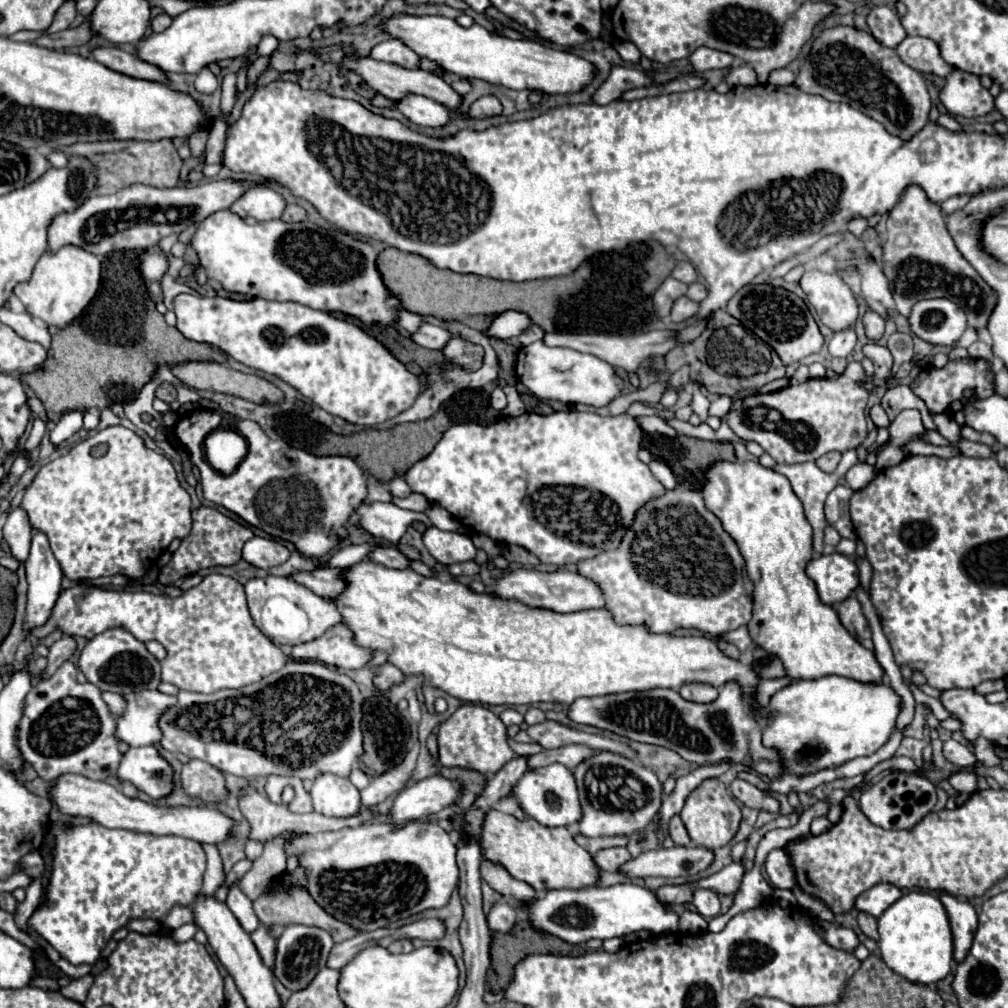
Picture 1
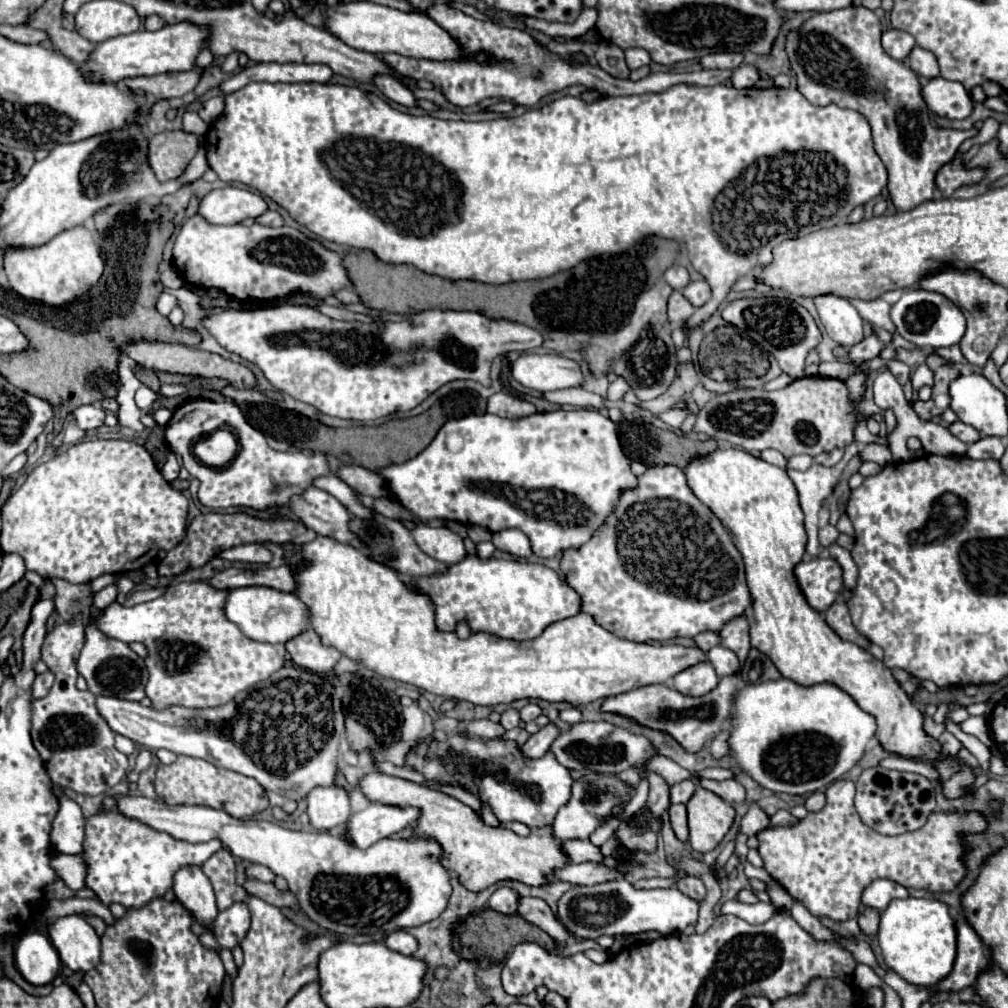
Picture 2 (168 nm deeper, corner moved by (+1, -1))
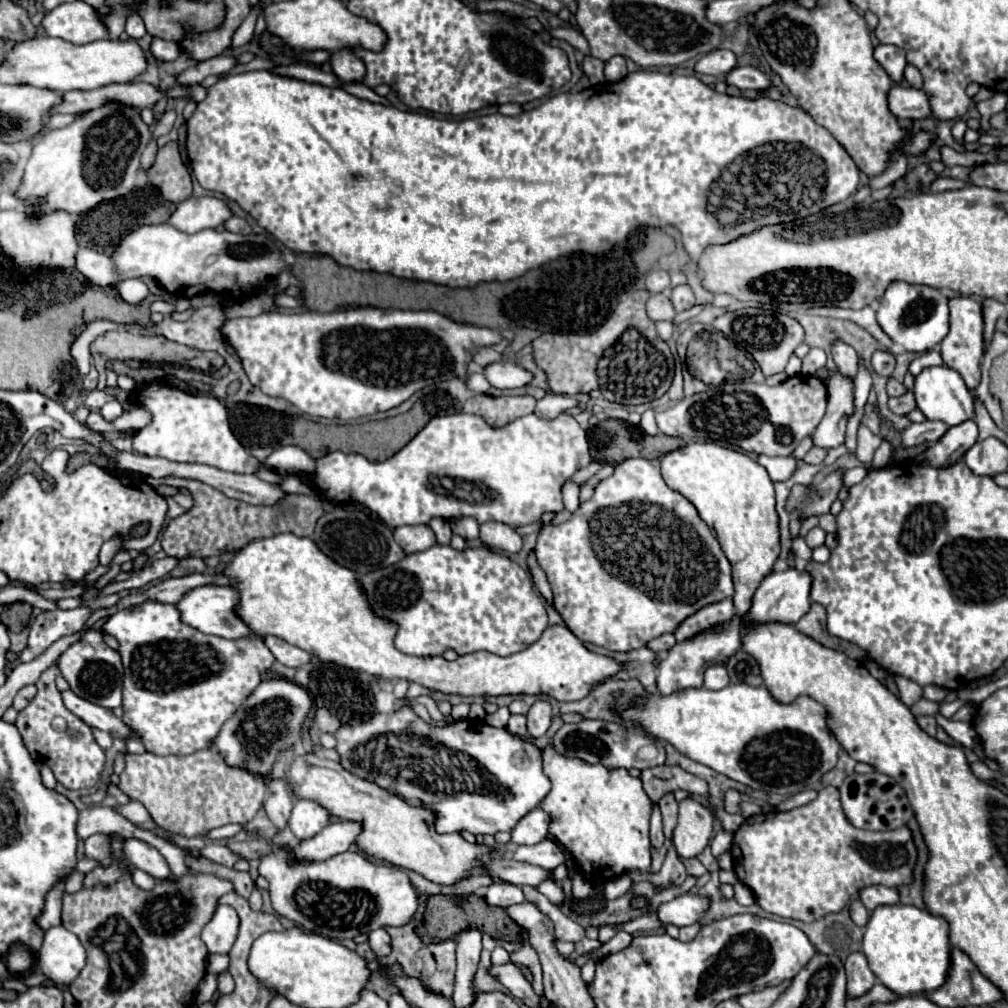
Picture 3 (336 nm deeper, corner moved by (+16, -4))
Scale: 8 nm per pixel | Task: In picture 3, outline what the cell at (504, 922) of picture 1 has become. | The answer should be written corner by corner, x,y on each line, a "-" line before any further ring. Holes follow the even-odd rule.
492,884
492,886
488,886
484,900
486,900
488,906
508,908
508,906
524,902
524,894
514,884

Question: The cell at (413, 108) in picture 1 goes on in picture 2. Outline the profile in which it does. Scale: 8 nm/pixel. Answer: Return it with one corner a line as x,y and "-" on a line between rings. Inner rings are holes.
375,75
373,77
373,85
385,95
385,97
389,97
391,101
395,101
395,103
401,103
401,105
405,105
405,107
415,107
415,95
403,85
403,83
399,83
393,75

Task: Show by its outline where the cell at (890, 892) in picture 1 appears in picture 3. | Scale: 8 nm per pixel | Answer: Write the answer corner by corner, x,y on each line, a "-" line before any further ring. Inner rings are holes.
866,886
860,890
860,900
868,912
872,912
880,904
896,904
898,892
888,886

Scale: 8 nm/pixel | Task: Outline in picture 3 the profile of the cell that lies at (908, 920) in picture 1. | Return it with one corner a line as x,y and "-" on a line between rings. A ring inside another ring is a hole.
878,906
866,924
862,953
876,978
898,996
932,992
944,984
950,966
948,924
944,918
916,906

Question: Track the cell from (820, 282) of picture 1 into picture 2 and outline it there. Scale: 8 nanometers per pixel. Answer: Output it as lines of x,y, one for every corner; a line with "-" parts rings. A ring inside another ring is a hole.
821,295
815,297
815,305
821,317
821,323
829,337
843,347
853,347
863,341
863,325
861,317
849,299
835,297
835,295

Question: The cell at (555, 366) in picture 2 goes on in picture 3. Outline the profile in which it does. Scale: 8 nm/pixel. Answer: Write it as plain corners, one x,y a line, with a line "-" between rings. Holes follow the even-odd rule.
494,362
488,364
484,370
486,380
494,388
522,388
534,380
534,374
514,362

